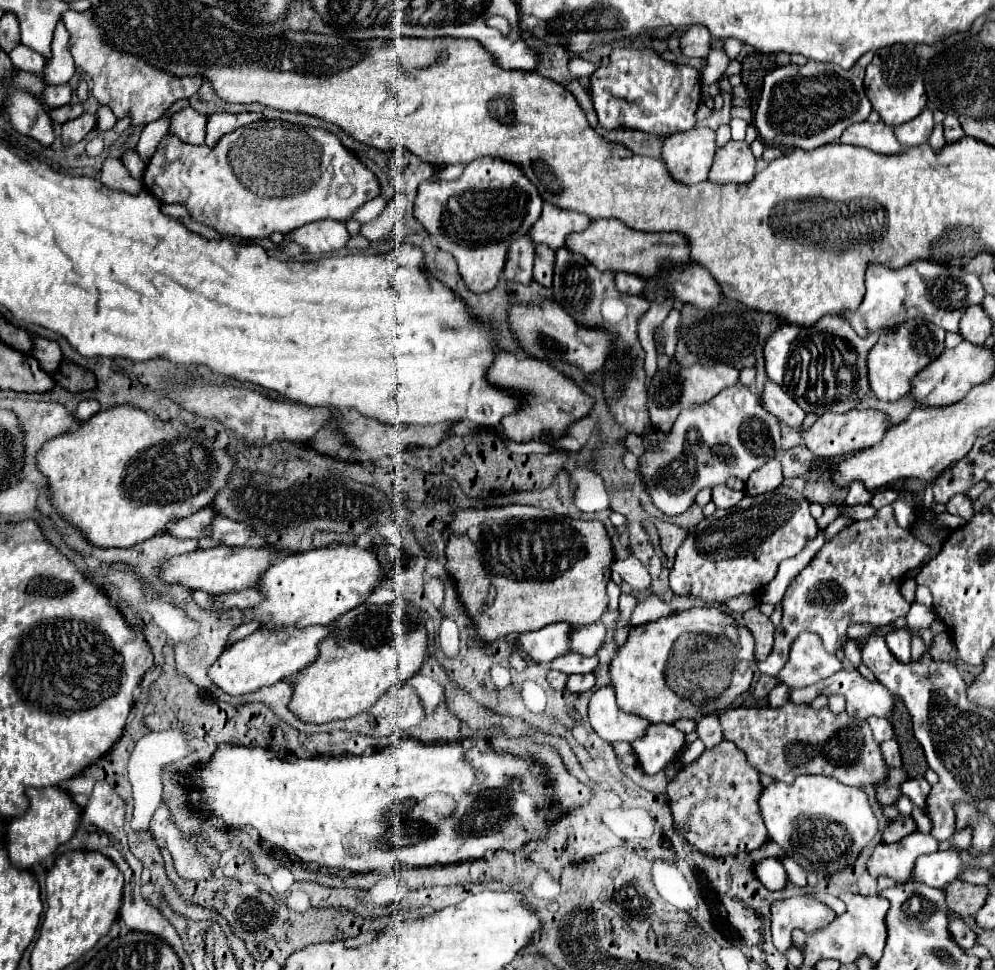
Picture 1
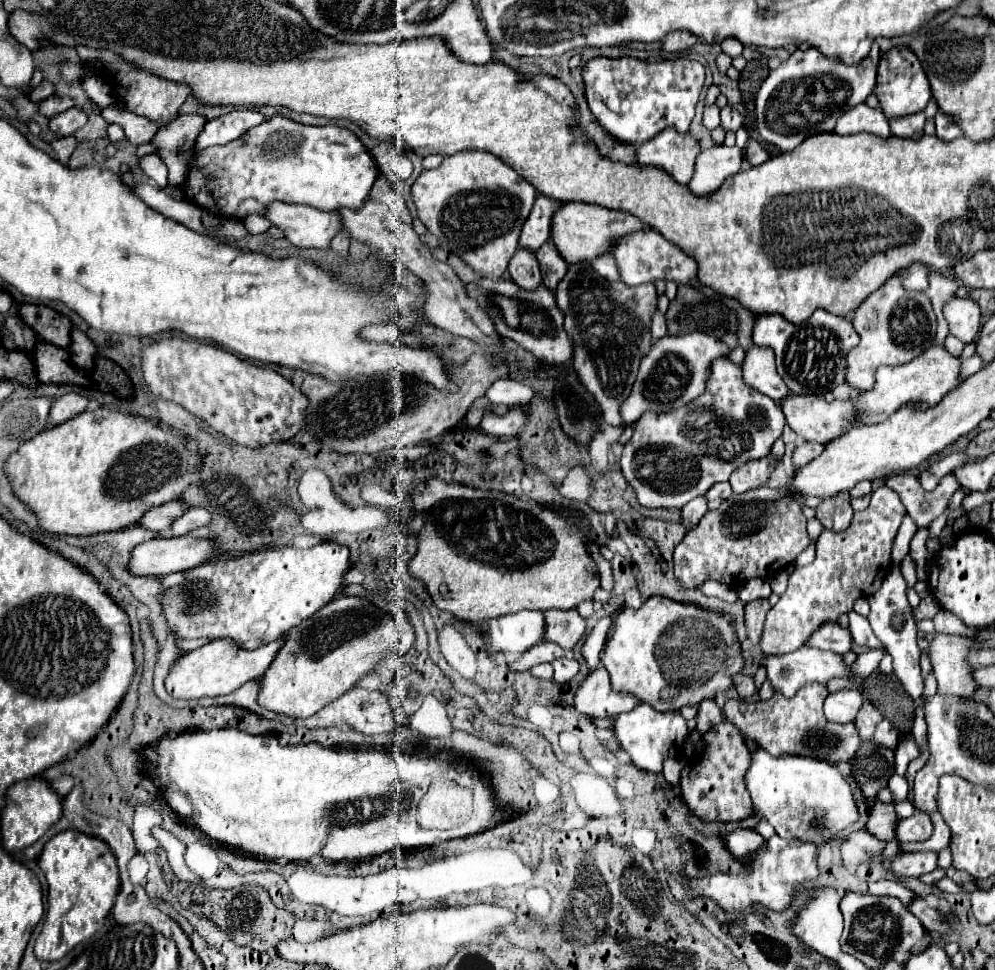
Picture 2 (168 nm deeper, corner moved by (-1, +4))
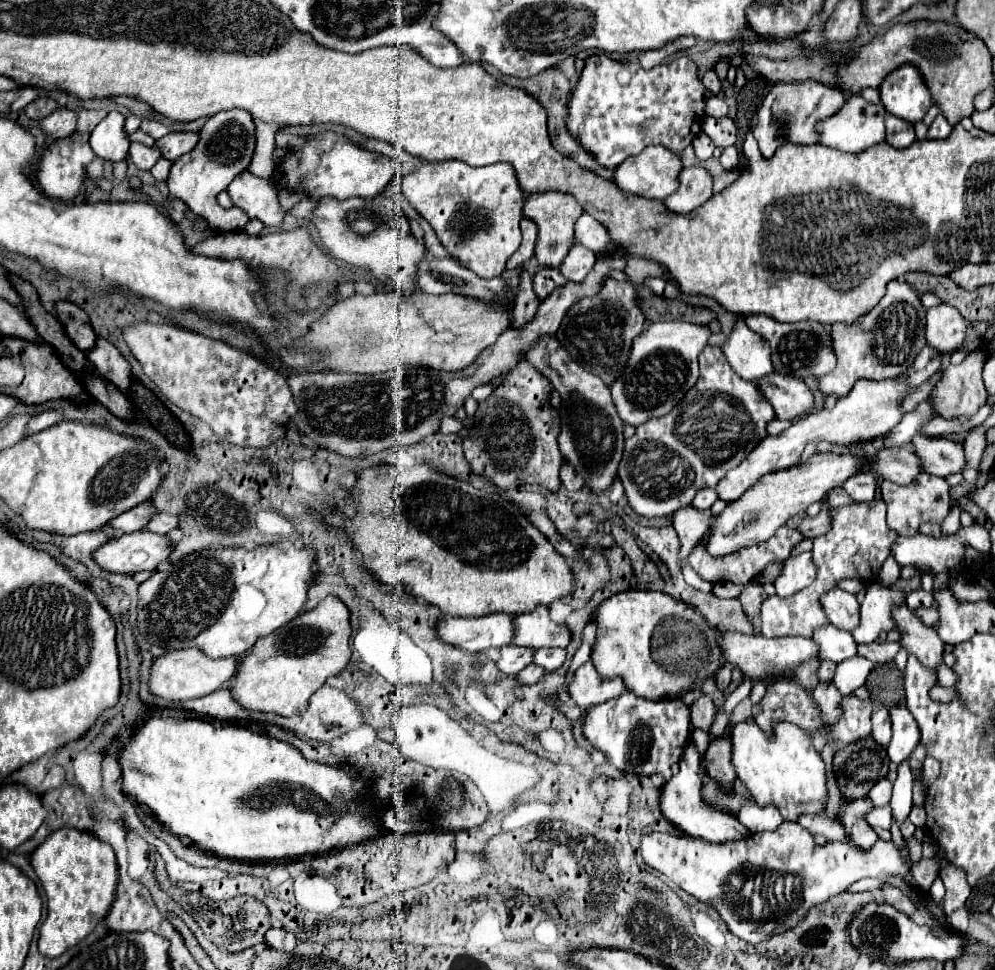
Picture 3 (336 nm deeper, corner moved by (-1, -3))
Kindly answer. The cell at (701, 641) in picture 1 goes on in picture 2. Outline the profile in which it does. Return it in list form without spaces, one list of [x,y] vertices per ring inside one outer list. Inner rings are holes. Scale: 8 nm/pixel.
[[[656,595],[638,609],[624,605],[612,619],[614,627],[600,653],[600,661],[610,673],[612,687],[616,691],[630,691],[656,711],[678,711],[684,705],[700,705],[704,699],[714,699],[718,691],[732,687],[732,675],[744,665],[734,625],[726,615]]]

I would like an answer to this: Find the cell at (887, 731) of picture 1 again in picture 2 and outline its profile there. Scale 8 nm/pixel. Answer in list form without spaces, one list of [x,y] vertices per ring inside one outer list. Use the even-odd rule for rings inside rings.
[[[864,701],[856,719],[854,719],[854,725],[858,727],[858,735],[862,741],[870,739],[874,735],[874,729],[876,725],[882,721],[882,713],[870,703],[870,701]]]

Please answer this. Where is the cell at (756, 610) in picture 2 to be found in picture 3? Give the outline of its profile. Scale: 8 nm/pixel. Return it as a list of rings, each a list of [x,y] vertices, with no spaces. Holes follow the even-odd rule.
[[[758,582],[746,584],[746,590],[744,590],[742,596],[738,598],[738,600],[742,602],[742,608],[744,608],[744,612],[746,612],[746,616],[748,616],[748,620],[750,620],[752,624],[758,620],[758,610],[760,610],[764,598],[766,598],[764,586],[758,584]]]

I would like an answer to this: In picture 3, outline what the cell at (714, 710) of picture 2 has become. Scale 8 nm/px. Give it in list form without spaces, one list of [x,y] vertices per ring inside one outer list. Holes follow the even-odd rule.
[[[702,696],[700,700],[696,700],[690,706],[690,714],[692,714],[692,726],[694,728],[710,732],[710,726],[714,724],[714,716],[716,716],[716,706],[714,706],[710,696]]]

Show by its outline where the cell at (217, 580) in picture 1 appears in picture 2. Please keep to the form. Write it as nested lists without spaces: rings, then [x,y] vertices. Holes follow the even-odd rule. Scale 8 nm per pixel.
[[[190,535],[182,537],[158,537],[150,539],[150,543],[140,543],[140,547],[134,547],[130,551],[130,561],[128,561],[128,571],[132,575],[150,575],[150,577],[162,577],[168,573],[176,571],[186,571],[190,567],[198,567],[200,563],[206,563],[214,559],[214,547],[210,545],[210,539],[194,539]]]

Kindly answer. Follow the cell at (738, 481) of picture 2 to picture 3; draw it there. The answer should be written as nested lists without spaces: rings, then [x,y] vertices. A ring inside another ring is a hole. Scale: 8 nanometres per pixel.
[[[906,374],[886,380],[858,380],[852,392],[844,398],[838,398],[832,410],[820,410],[798,422],[792,422],[792,426],[782,436],[766,436],[764,442],[760,442],[738,468],[730,470],[730,474],[726,474],[722,482],[718,482],[716,492],[720,500],[734,502],[746,490],[750,490],[762,476],[798,464],[800,454],[808,444],[816,444],[820,440],[830,444],[850,444],[856,440],[872,440],[878,436],[886,436],[904,418],[902,404],[910,396],[910,392],[912,390],[908,386]]]

